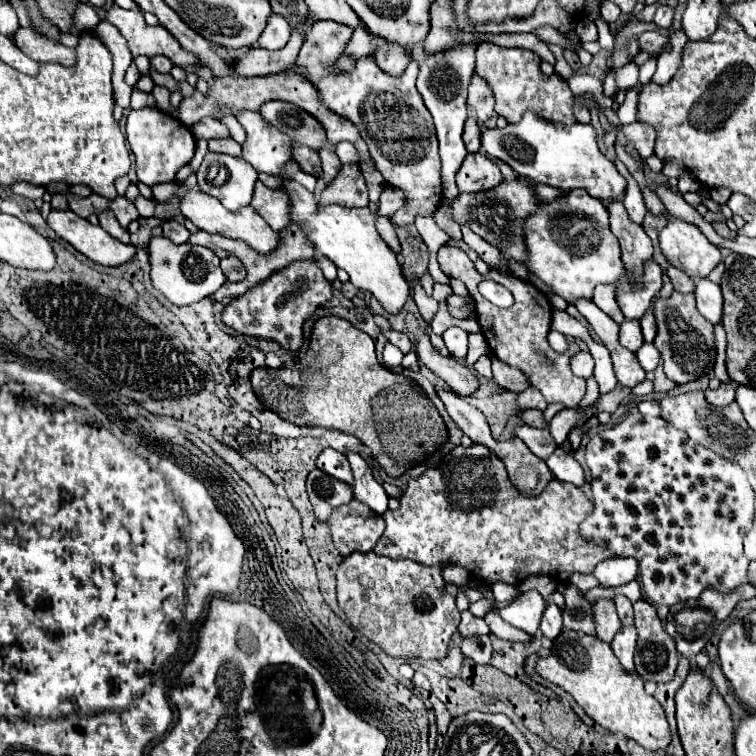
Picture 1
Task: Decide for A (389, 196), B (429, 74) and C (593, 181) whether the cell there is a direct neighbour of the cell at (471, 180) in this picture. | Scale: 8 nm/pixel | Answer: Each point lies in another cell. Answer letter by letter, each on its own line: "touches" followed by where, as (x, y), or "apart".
A: apart
B: touches (456, 174)
C: touches (485, 153)

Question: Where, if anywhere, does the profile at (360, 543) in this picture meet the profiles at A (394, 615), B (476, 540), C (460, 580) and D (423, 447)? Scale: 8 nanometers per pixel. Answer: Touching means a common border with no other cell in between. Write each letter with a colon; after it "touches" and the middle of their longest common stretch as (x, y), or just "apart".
A: touches (359, 552)
B: touches (382, 532)
C: apart
D: apart

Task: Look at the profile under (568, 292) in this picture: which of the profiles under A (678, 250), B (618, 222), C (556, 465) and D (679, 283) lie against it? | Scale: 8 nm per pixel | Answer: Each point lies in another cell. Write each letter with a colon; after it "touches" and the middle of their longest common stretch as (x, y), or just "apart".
A: apart
B: touches (616, 237)
C: apart
D: apart

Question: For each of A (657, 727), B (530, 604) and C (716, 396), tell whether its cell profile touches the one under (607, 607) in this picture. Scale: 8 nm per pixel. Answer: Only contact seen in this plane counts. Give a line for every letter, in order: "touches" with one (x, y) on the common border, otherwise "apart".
A: touches (602, 640)
B: apart
C: apart

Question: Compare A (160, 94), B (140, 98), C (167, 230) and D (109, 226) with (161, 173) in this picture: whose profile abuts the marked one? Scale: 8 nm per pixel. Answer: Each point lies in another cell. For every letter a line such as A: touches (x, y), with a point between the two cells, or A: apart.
A: touches (165, 112)
B: touches (144, 107)
C: apart
D: apart

